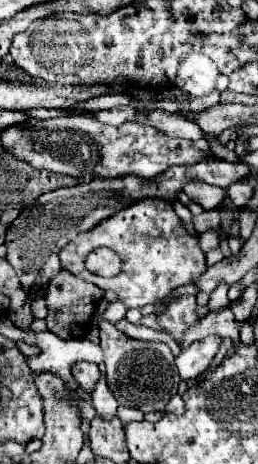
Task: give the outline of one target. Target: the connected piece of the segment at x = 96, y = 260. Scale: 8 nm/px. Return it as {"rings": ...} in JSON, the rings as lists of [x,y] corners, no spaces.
{"rings":[[[99,247],[87,255],[85,267],[101,277],[113,277],[121,271],[121,259],[107,247]]]}

